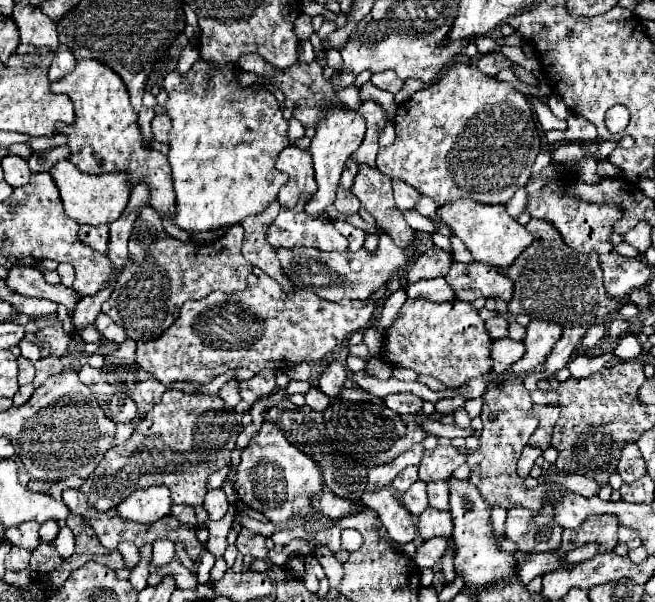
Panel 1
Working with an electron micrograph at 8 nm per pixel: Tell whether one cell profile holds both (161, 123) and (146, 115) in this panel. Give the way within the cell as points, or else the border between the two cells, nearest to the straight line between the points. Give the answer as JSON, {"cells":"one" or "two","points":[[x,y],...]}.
{"cells":"two","points":[[155,141],[155,138],[153,138],[153,132],[151,132],[151,122],[153,122],[153,118],[155,118],[156,115]]}

